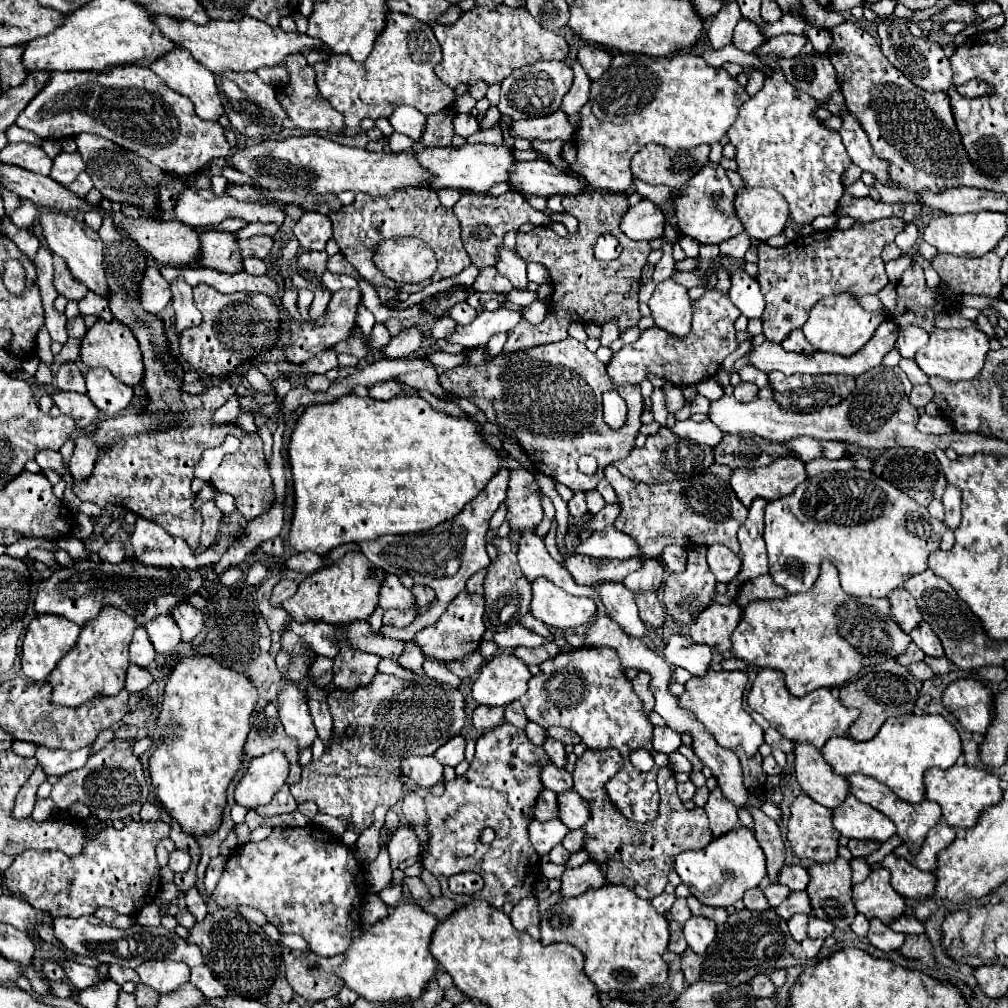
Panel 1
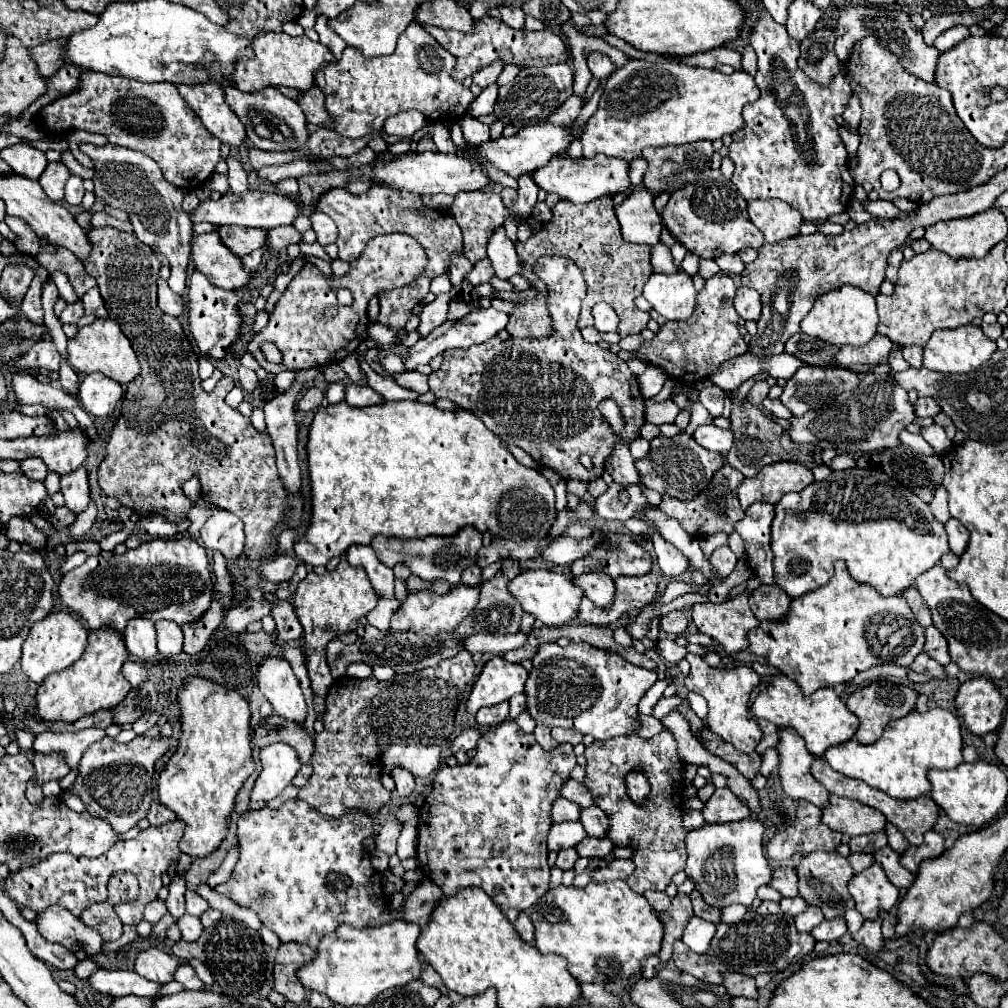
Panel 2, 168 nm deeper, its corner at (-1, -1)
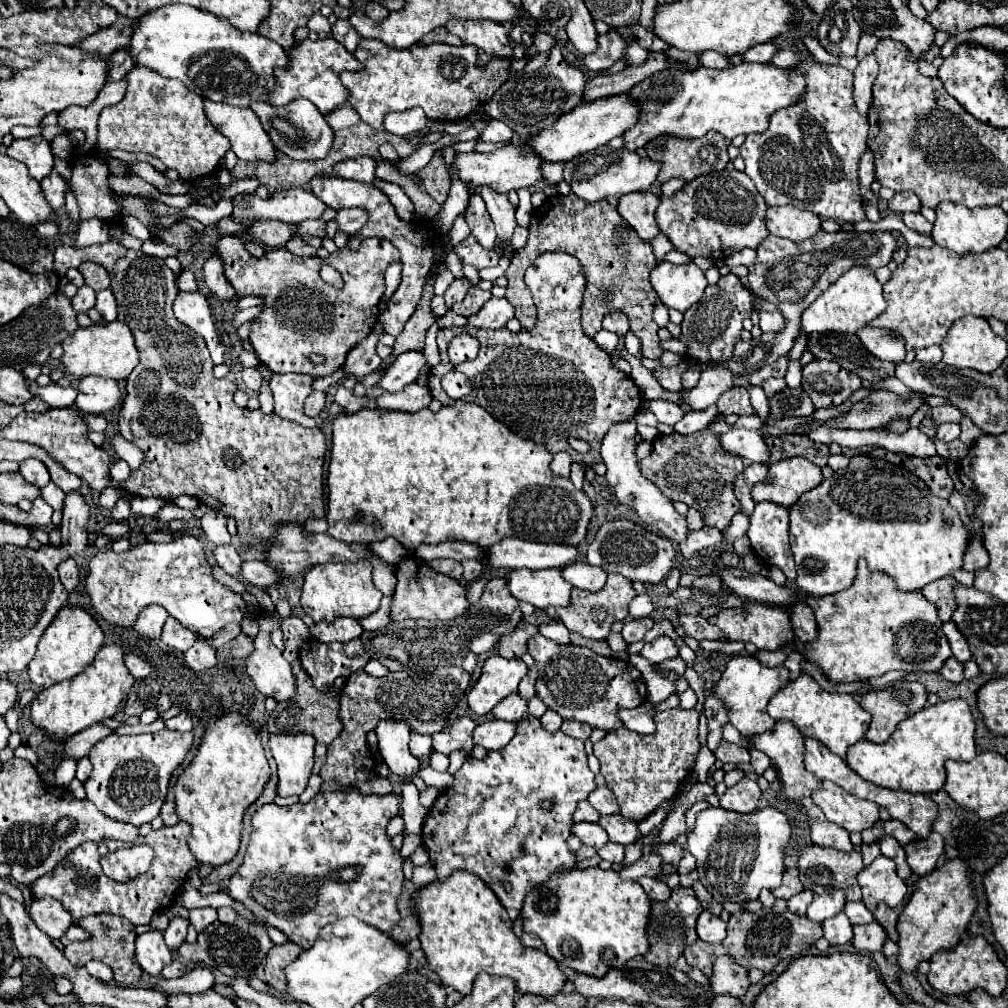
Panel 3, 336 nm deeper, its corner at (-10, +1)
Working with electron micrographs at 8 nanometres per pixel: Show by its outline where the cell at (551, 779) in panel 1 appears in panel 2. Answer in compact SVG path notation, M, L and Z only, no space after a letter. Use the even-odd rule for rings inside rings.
M573 779L565 781L565 785L561 787L561 797L577 803L579 807L589 807L589 805L593 805L593 797L591 797L591 793L587 791L587 787L585 787L583 783L573 781Z

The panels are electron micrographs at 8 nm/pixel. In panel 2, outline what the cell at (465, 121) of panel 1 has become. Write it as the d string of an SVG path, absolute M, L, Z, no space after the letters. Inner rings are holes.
M465 115L461 119L461 129L463 129L463 137L469 145L479 145L479 143L489 141L489 125L481 123L479 119L475 119L471 115Z

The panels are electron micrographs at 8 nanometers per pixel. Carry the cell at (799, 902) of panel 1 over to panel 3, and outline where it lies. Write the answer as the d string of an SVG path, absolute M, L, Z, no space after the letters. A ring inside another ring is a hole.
M804 889L802 893L794 895L794 897L788 901L788 909L790 909L792 913L796 913L796 915L804 915L806 909L808 909L808 905L812 903L812 899L814 899L814 893Z

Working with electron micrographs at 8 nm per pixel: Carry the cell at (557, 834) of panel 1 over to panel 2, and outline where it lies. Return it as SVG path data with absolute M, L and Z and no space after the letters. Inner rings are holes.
M579 821L553 823L549 829L549 835L547 835L547 847L549 847L549 851L575 847L583 837L585 837L585 831Z

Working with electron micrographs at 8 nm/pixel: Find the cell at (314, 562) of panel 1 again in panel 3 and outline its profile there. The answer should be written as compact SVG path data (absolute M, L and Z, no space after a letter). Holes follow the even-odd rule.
M248 559L240 567L240 575L244 581L256 587L268 587L280 579L278 569L266 565L264 561L248 561Z

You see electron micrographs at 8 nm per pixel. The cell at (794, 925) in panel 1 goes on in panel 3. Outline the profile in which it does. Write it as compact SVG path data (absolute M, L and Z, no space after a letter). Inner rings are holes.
M826 891L826 893L814 897L814 901L808 907L806 917L816 923L822 923L824 919L840 913L844 909L844 903L846 903L844 891Z

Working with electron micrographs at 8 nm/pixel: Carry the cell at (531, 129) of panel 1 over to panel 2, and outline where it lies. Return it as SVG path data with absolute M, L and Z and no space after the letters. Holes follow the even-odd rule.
M571 95L569 101L565 101L565 105L561 105L561 109L557 109L553 115L549 115L547 121L553 125L559 125L559 127L569 127L581 111L581 101L583 101L583 97Z

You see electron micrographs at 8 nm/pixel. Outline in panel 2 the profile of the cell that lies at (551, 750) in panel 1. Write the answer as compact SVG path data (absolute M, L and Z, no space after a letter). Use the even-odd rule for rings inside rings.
M537 725L537 729L535 729L535 739L537 739L537 743L545 749L545 751L553 751L553 749L557 749L557 741L553 741L553 737L551 737L551 729L549 727L545 727L545 725Z

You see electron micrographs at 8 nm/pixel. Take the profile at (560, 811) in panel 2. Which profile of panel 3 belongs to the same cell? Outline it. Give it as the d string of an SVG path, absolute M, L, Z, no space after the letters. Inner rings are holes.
M582 801L578 803L578 809L574 813L574 821L588 821L588 823L598 823L600 819L600 813L588 803L588 801Z

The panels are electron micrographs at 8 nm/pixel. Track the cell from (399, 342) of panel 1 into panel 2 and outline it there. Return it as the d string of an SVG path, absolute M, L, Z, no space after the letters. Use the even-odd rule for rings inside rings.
M437 295L435 301L427 303L421 311L421 323L417 327L419 337L427 337L437 325L441 325L447 319L447 307L449 307L451 297L449 295Z

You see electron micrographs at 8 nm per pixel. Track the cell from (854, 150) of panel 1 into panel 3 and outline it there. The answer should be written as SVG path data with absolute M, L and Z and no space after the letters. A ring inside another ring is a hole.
M866 55L860 59L858 67L854 69L854 103L860 115L866 115L872 103L872 85L878 75L878 63L874 55Z

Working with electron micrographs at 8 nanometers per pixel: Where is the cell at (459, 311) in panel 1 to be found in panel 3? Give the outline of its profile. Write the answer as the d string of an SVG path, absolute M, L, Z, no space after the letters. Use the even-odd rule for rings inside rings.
M472 287L472 289L468 291L468 295L464 297L464 301L454 303L454 307L450 307L450 309L452 309L454 313L458 313L458 315L470 317L470 315L474 315L474 313L480 311L480 307L484 305L486 299L488 299L486 293L482 293L478 287Z

